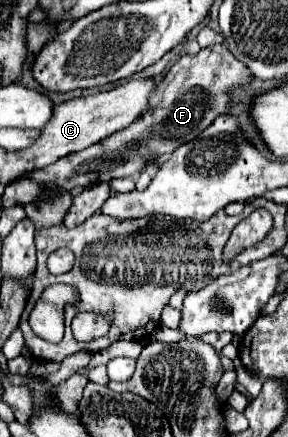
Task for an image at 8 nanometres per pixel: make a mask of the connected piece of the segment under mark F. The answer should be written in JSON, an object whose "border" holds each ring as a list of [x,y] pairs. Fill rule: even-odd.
{"border":[[[212,45],[200,49],[196,55],[182,55],[158,87],[152,91],[148,109],[126,129],[120,129],[104,141],[62,157],[50,167],[36,171],[32,179],[36,183],[54,183],[68,191],[78,187],[90,187],[100,181],[112,181],[116,177],[130,177],[144,171],[150,161],[160,161],[176,147],[194,141],[218,115],[224,115],[230,107],[230,91],[252,79],[250,71],[230,55],[226,45]]]}

